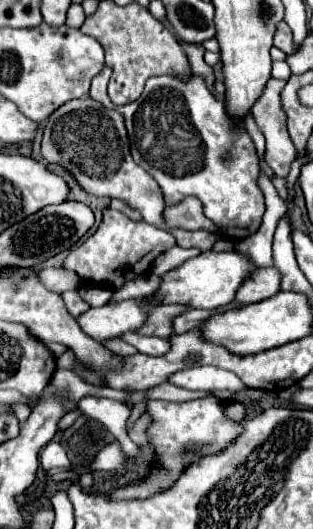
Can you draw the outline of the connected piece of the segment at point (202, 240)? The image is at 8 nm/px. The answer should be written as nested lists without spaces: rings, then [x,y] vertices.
[[[78,98],[66,102],[56,112],[52,112],[50,118],[46,120],[44,138],[42,138],[42,156],[50,164],[60,164],[68,168],[88,194],[120,198],[128,202],[132,208],[140,210],[142,218],[148,224],[162,230],[164,228],[170,230],[170,234],[178,240],[178,246],[212,250],[216,242],[214,234],[204,230],[184,230],[184,228],[166,226],[164,222],[166,202],[160,194],[160,186],[146,170],[140,170],[140,166],[136,166],[136,162],[132,160],[124,118],[118,112],[106,110],[102,104],[94,102],[92,98]]]

